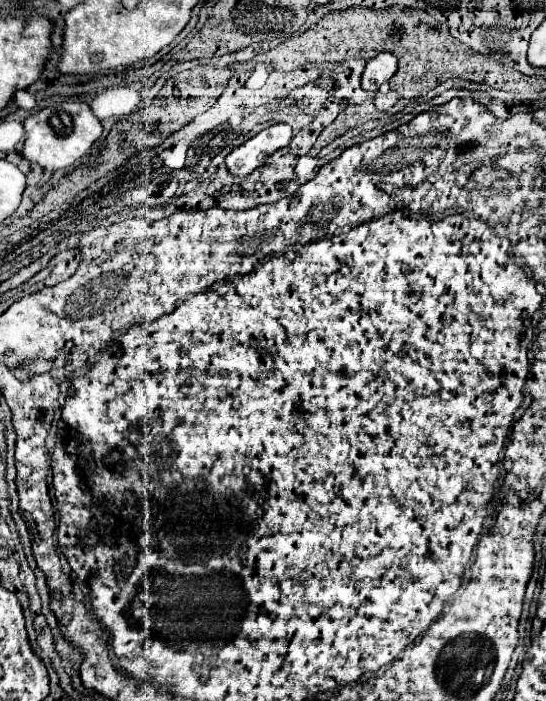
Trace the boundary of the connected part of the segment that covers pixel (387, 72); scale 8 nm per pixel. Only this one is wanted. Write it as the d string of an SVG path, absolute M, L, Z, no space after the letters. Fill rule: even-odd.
M377 53L367 61L367 67L361 75L361 85L365 91L377 91L397 73L397 57L391 53Z

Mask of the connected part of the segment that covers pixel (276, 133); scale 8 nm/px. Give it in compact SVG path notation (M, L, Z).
M287 123L271 125L261 133L257 133L255 137L251 137L249 141L245 141L243 145L235 147L227 155L225 159L227 171L237 177L247 177L257 167L261 167L267 161L267 157L273 155L277 149L287 147L291 139L293 139L293 133Z

